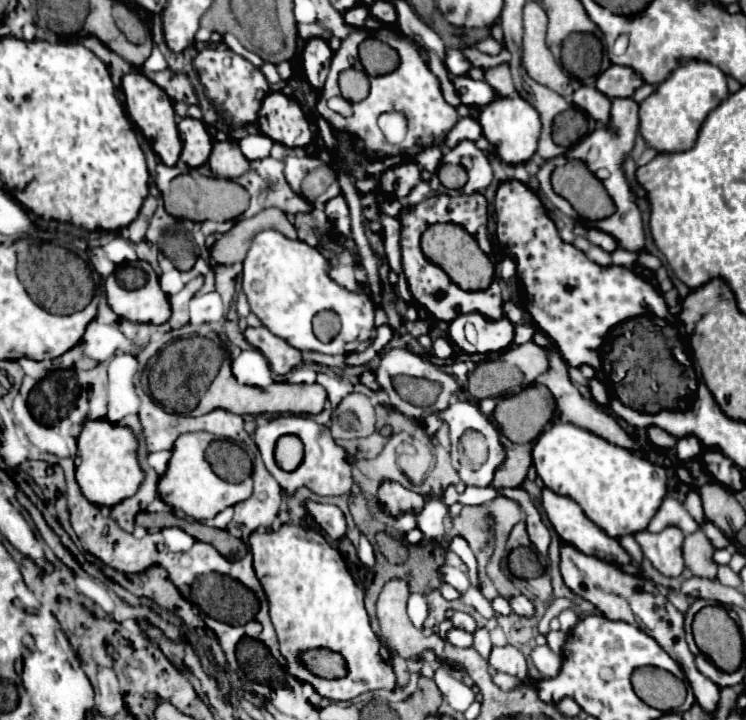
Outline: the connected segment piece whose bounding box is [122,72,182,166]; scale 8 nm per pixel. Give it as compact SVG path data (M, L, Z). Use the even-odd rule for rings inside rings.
M130 72L122 78L122 92L126 96L126 110L128 110L130 120L140 128L140 132L146 136L146 140L150 140L150 144L152 144L154 152L160 156L160 160L166 166L174 166L180 158L182 142L178 136L178 128L176 128L176 114L174 114L172 102L166 96L166 92L162 88L158 88L154 82L150 82L140 72Z

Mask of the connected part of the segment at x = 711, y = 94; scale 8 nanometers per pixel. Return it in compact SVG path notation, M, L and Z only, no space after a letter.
M682 60L672 74L656 84L654 92L640 102L640 124L638 132L646 140L648 148L656 152L686 152L694 146L698 136L698 126L702 126L706 114L714 110L722 100L728 98L726 88L726 74L708 64L698 60Z

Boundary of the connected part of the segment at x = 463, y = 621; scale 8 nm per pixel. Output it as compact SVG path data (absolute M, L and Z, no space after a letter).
M454 612L452 622L454 622L454 628L460 628L460 630L468 630L468 632L476 630L476 622L472 620L472 616L468 616L464 612Z

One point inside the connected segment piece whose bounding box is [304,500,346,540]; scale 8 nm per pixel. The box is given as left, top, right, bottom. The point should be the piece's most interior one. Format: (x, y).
(329, 517)

